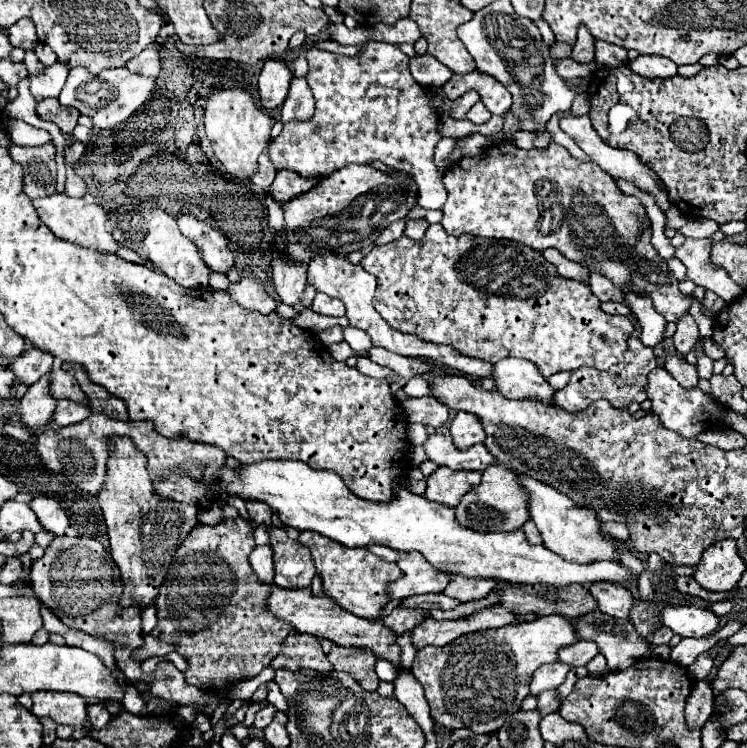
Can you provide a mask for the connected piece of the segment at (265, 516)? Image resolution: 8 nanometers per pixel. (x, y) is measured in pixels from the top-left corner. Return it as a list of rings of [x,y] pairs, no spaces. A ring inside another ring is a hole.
[[[247,500],[245,506],[255,524],[265,524],[267,528],[271,526],[271,508],[267,504],[263,504],[259,500]]]

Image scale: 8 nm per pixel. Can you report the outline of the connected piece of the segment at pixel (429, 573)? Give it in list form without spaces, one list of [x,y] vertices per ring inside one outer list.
[[[407,552],[397,562],[403,576],[391,584],[387,584],[389,600],[401,600],[413,594],[427,594],[427,592],[443,592],[445,584],[449,582],[447,574],[437,572],[425,556],[419,552]]]

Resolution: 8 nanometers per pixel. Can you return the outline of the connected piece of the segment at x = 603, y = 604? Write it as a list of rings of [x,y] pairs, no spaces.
[[[593,582],[589,584],[591,596],[597,600],[597,606],[603,614],[615,618],[629,618],[629,608],[633,604],[633,596],[627,588],[609,582]]]

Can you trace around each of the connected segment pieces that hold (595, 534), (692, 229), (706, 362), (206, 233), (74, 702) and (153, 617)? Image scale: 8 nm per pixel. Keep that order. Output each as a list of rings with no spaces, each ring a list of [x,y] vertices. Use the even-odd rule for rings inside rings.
[[[519,474],[519,484],[525,488],[529,496],[529,518],[535,522],[537,530],[541,532],[543,544],[563,556],[569,562],[593,562],[593,560],[619,560],[617,552],[611,544],[613,538],[607,538],[599,530],[599,520],[593,516],[589,508],[581,508],[573,504],[565,494],[557,492],[555,488],[549,488],[547,484],[541,484],[539,480],[533,480],[529,476]]]
[[[695,218],[689,220],[679,232],[683,232],[689,238],[711,238],[711,234],[715,234],[719,230],[719,224],[707,218]]]
[[[703,338],[699,340],[697,350],[699,350],[699,354],[697,354],[697,372],[699,372],[701,378],[707,378],[709,380],[711,374],[713,374],[713,360],[703,354]]]
[[[179,214],[177,224],[179,230],[199,248],[203,262],[209,264],[211,270],[227,272],[227,268],[233,264],[233,254],[227,238],[221,232],[201,222],[195,214]]]
[[[33,692],[31,712],[37,718],[49,716],[57,724],[69,724],[83,728],[87,722],[87,702],[85,698],[71,692]]]
[[[155,606],[145,608],[143,614],[141,614],[141,618],[143,618],[143,632],[149,634],[155,628],[155,624],[157,624],[157,610],[155,610]]]

